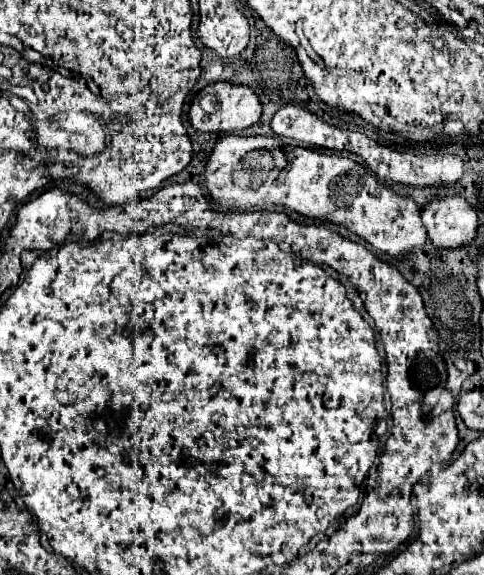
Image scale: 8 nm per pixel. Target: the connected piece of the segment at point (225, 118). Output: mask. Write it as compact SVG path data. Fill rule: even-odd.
M215 82L207 88L203 88L199 92L199 96L195 96L195 100L191 102L191 108L189 108L189 122L191 126L201 132L201 134L211 134L211 132L237 132L237 130L243 130L255 122L259 122L261 118L261 102L257 98L257 94L249 88L249 86L243 86L243 84L229 84L229 82ZM203 96L215 96L219 98L219 108L215 110L203 110L203 106L199 106L199 100Z

